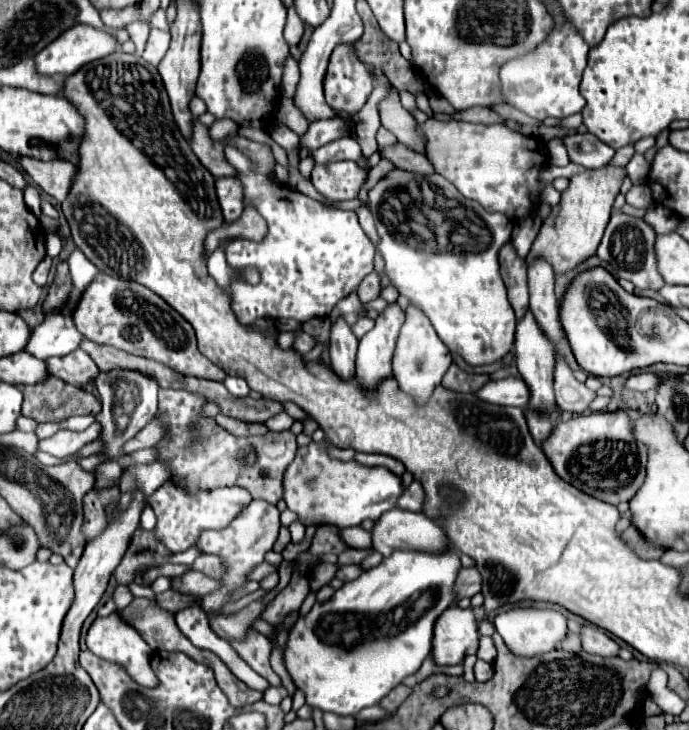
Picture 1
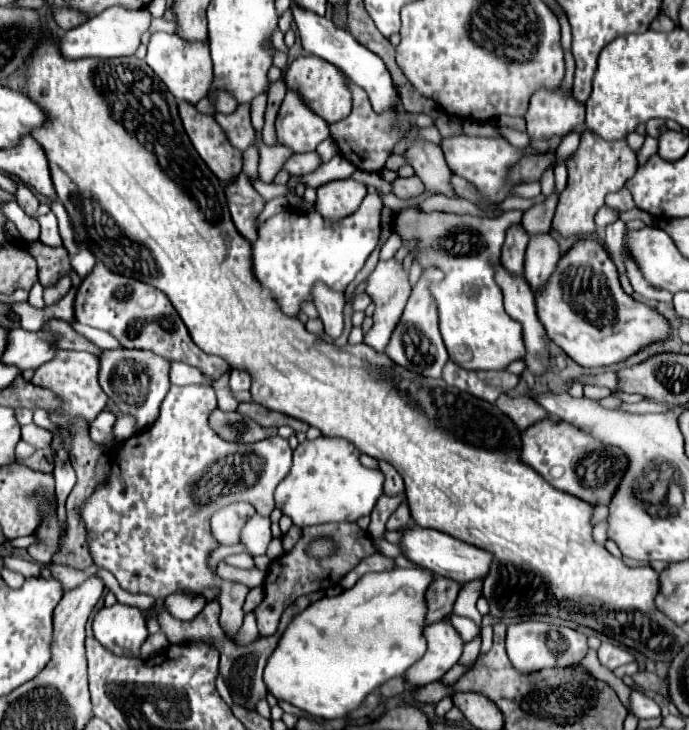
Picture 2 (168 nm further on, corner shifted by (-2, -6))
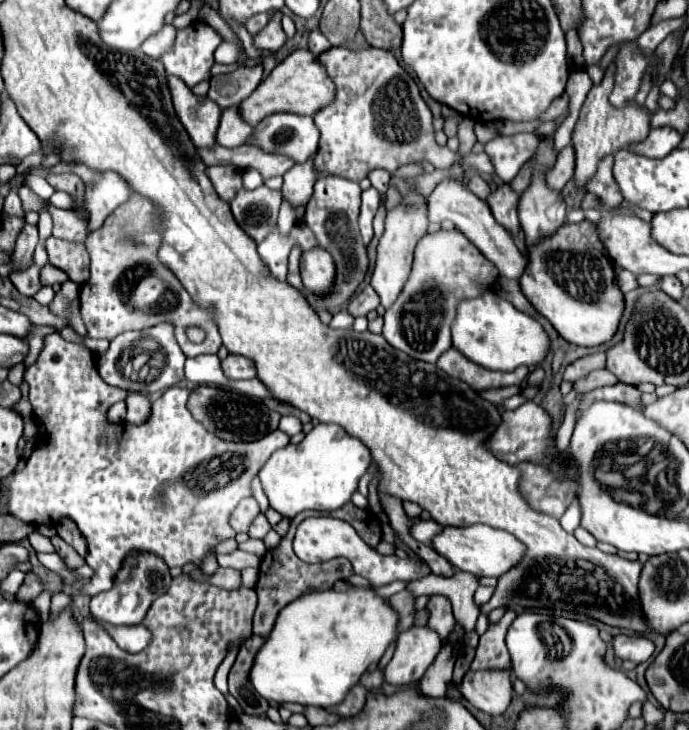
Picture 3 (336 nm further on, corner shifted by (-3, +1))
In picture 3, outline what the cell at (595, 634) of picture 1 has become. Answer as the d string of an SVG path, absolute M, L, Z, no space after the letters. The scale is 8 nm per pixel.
M616 635L612 643L614 657L620 657L622 661L632 659L634 663L644 663L654 653L654 643L646 637L630 637L630 635Z

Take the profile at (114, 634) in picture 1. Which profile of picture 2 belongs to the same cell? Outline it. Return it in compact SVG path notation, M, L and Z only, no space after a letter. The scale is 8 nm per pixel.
M117 602L111 608L103 606L95 614L93 634L113 654L139 656L139 648L149 636L145 624L147 620L137 606Z

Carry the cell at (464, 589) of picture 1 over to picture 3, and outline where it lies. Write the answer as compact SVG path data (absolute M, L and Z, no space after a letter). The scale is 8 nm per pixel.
M400 591L400 593L396 593L396 595L392 595L388 601L394 605L394 609L398 609L400 611L400 617L402 617L402 621L400 621L400 631L406 631L406 629L410 629L412 625L414 625L414 615L416 615L416 607L414 607L414 595L410 593L410 591Z

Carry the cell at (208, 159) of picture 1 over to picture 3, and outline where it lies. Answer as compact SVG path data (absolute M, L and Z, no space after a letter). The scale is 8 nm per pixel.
M168 77L168 81L174 97L174 109L190 133L190 139L196 147L212 149L216 145L216 129L222 113L220 107L208 97L206 101L196 97L184 81L178 81L178 77Z

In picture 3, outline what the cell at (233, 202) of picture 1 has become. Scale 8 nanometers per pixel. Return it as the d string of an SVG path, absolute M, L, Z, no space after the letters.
M266 185L254 191L242 187L230 201L230 209L244 233L248 233L256 243L260 243L266 237L266 233L274 229L280 203L282 195L278 191L268 189Z

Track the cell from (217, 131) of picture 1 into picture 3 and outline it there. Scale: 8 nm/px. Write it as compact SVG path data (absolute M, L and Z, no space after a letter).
M240 67L232 73L214 75L210 79L208 97L220 105L220 109L240 105L262 81L262 67Z

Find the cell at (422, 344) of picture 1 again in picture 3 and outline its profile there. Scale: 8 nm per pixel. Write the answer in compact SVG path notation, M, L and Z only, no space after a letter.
M458 229L424 235L416 245L412 273L402 297L384 313L382 335L394 349L414 359L436 363L438 357L452 347L450 325L458 297L476 297L482 289L492 289L496 279L498 273L494 273L494 265L486 263L482 253L478 253Z

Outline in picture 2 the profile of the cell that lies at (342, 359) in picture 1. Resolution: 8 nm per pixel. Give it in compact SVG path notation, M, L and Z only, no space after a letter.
M315 284L313 286L313 304L319 312L319 318L325 324L325 332L333 338L341 336L345 292L333 292L333 288L325 288L325 284Z

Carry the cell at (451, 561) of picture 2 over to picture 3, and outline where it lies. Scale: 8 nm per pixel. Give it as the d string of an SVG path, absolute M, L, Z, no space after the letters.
M472 525L472 527L444 527L430 543L430 547L440 553L444 559L452 563L454 569L458 571L468 571L476 577L500 577L504 575L510 567L514 567L520 559L522 553L526 551L524 545L510 533L506 531L496 531L486 525Z

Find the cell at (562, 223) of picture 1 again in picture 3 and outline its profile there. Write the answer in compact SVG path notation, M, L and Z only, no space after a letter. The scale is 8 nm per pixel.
M606 69L606 75L600 85L594 85L580 109L580 119L576 121L574 133L572 133L572 147L576 151L576 169L574 169L574 185L580 191L586 191L590 179L598 171L598 163L606 155L614 155L620 149L628 149L634 143L642 143L650 133L650 113L646 109L640 109L636 103L626 105L626 109L610 109L608 97L610 89L614 87L614 77L610 77L610 69Z

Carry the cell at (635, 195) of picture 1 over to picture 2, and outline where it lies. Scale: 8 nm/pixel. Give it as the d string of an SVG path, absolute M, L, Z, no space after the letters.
M603 206L603 208L597 212L597 216L595 216L597 234L599 234L607 224L615 222L615 220L617 220L617 214L619 214L619 210L613 210L613 208L609 208L609 206Z

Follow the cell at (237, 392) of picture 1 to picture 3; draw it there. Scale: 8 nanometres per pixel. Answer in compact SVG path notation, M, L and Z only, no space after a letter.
M228 355L222 361L222 369L226 373L226 377L230 379L254 379L256 377L256 367L248 357L242 355Z

